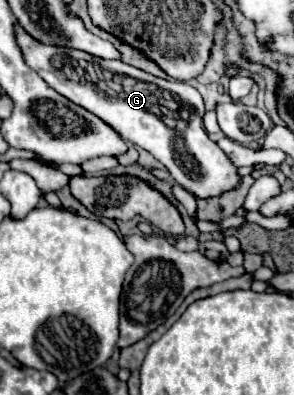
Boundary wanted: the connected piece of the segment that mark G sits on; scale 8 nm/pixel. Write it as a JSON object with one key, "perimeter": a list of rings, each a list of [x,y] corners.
{"perimeter":[[[16,25],[16,39],[26,63],[60,95],[84,107],[110,125],[124,141],[150,151],[168,171],[176,185],[198,199],[212,199],[240,185],[238,167],[208,137],[202,127],[204,103],[200,93],[182,81],[160,79],[118,59],[102,59],[78,49],[42,45]]]}

